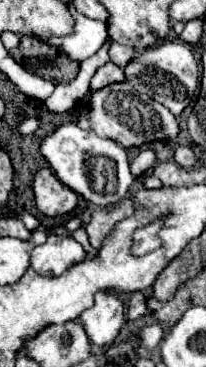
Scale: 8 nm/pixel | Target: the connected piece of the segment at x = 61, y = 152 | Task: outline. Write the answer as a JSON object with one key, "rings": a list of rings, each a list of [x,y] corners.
{"rings":[[[65,123],[51,135],[43,137],[39,151],[63,185],[99,207],[111,207],[119,203],[119,199],[125,197],[127,189],[133,183],[127,151],[119,143],[95,135],[95,131],[91,129],[79,129],[75,123]]]}

